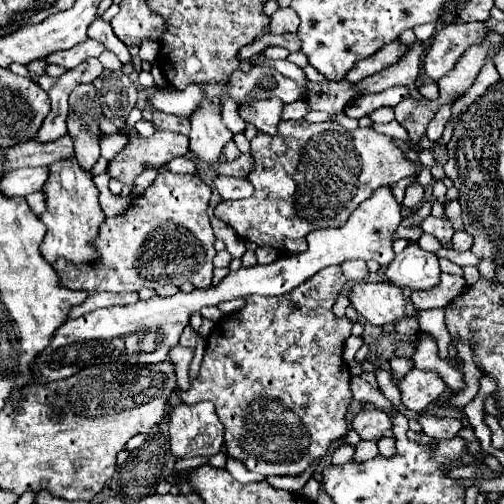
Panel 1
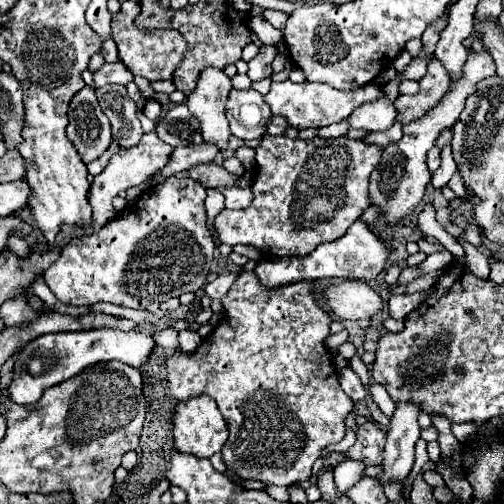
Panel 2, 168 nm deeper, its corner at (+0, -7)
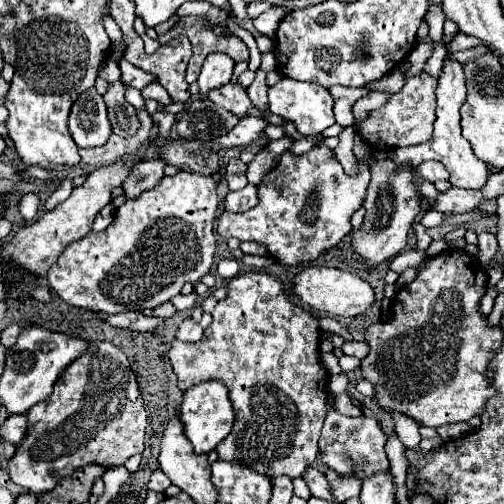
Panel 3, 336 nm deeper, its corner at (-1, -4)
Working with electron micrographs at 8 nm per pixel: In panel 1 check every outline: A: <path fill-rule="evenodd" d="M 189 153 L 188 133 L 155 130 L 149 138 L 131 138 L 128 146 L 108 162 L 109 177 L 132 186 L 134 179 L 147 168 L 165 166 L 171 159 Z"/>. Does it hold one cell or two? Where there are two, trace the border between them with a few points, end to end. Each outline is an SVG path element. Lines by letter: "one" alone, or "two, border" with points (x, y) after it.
A: one

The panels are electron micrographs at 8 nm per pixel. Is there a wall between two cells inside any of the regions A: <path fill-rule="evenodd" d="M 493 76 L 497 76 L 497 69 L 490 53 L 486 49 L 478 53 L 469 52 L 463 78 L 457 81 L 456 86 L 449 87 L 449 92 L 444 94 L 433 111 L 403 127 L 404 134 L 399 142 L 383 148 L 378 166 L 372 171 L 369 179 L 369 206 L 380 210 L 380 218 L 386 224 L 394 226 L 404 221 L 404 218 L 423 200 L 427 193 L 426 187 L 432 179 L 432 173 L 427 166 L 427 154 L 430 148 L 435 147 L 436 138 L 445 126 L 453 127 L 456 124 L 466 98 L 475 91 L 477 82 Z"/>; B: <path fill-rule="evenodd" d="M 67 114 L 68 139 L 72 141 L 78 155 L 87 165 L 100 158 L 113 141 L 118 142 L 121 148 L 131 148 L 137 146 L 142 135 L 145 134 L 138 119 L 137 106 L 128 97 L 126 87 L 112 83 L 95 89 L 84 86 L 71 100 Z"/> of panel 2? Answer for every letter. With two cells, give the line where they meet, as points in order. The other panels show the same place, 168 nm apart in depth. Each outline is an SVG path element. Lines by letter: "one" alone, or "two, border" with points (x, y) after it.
A: one
B: two, border (95, 89), (94, 95), (101, 107), (101, 111), (108, 119), (113, 140)

